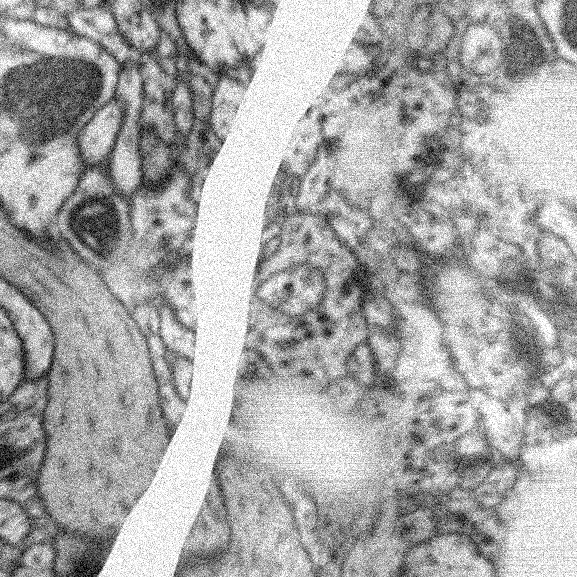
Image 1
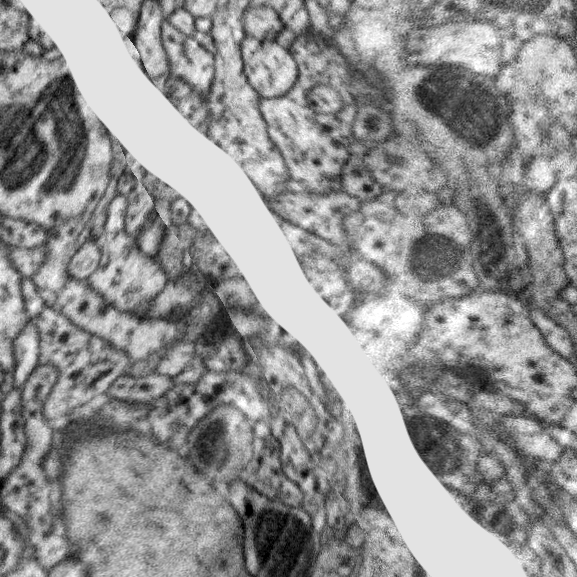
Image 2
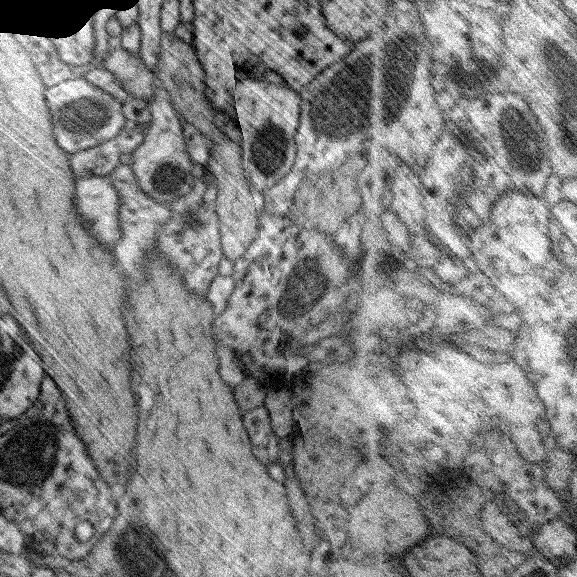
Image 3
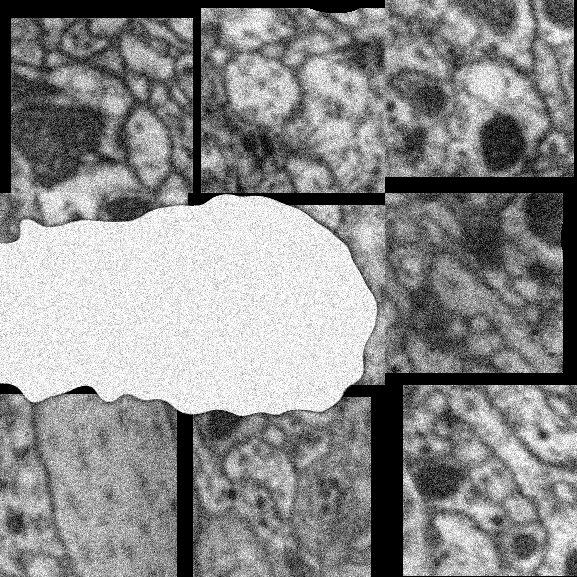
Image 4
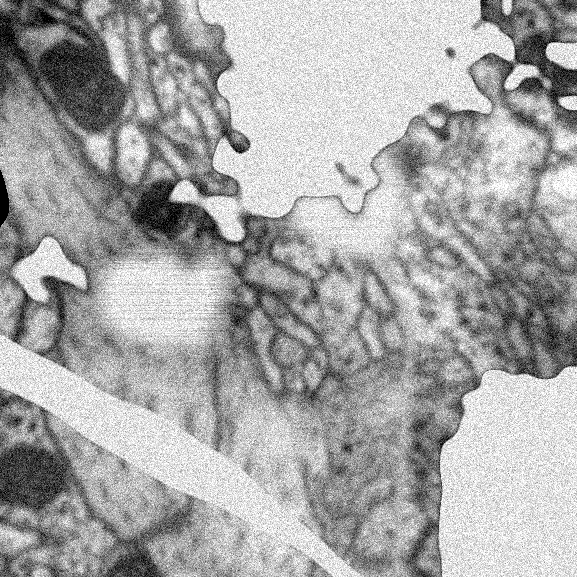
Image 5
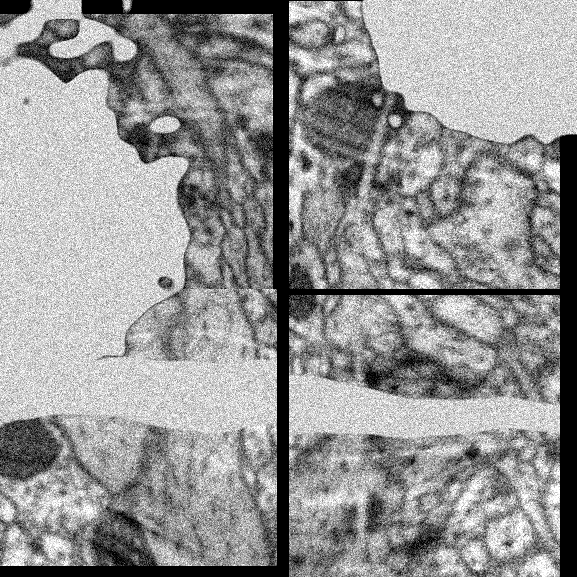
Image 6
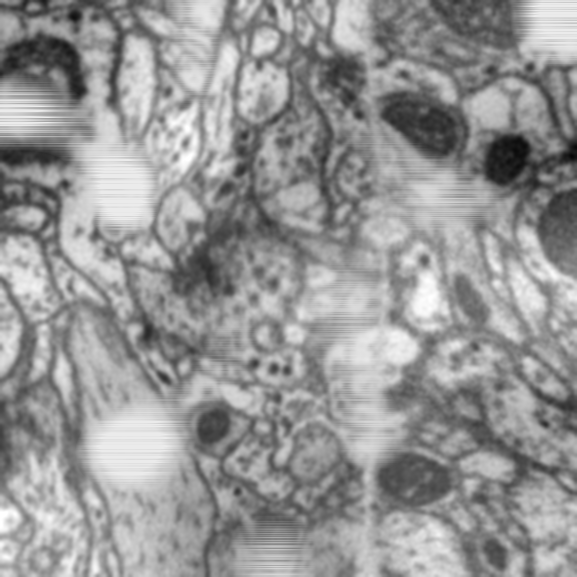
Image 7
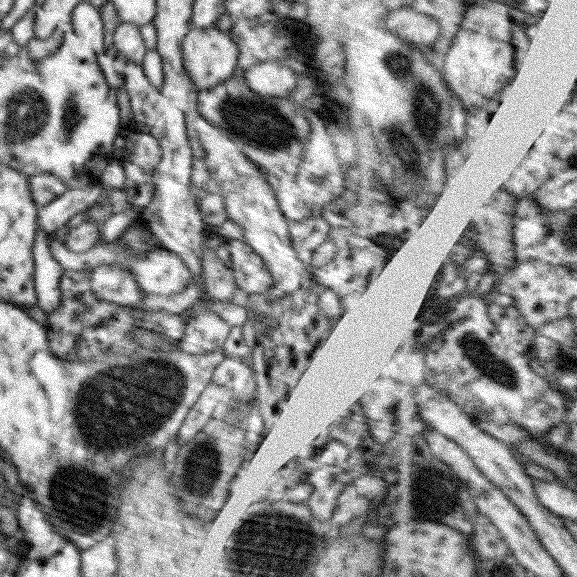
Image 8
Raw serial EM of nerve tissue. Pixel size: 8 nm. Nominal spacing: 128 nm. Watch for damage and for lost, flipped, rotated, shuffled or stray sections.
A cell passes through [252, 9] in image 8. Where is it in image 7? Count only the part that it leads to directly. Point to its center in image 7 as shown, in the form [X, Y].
[279, 12]

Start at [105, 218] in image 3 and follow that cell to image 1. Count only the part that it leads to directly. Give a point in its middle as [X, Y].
[99, 135]

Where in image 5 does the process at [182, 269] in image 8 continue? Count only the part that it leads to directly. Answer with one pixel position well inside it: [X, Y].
[107, 16]

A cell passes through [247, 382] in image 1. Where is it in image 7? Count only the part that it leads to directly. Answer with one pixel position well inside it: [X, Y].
[217, 429]

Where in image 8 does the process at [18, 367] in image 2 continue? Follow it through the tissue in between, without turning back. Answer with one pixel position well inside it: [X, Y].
[48, 269]

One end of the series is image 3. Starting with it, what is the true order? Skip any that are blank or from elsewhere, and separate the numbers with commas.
3, 6, 5, 1, 4, 7, 2, 8

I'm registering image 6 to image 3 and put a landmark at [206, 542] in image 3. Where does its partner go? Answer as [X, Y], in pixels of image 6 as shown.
[182, 546]

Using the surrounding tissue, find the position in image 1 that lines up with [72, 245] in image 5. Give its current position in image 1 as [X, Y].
[21, 266]

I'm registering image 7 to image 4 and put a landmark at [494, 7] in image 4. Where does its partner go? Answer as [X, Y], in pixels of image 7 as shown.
[509, 35]

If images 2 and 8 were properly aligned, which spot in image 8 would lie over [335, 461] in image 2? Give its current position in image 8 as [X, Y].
[383, 480]

